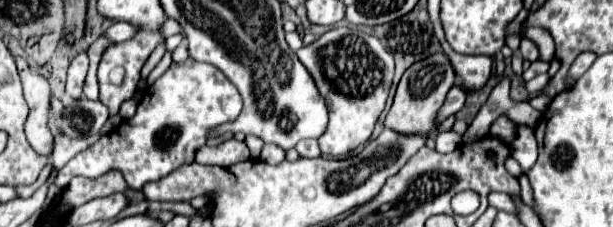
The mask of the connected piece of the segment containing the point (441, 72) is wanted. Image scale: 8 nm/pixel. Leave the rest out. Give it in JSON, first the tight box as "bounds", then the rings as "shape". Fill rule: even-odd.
{"bounds":[385,55,455,135],"shape":[[[431,55],[423,61],[413,63],[401,77],[397,85],[397,93],[393,99],[393,105],[385,117],[385,129],[391,129],[401,135],[429,135],[433,133],[437,125],[437,113],[439,107],[445,101],[447,91],[455,85],[455,71],[451,61],[443,55]]]}

